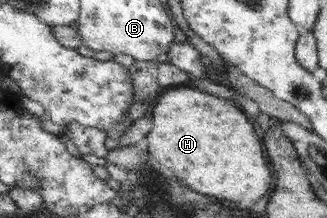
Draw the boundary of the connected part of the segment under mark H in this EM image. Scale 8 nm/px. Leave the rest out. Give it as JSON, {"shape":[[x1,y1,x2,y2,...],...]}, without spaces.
{"shape":[[188,85,169,89,153,106,149,152,189,188,233,202,261,200,273,186,273,168,263,156,263,142,247,114,233,101]]}

